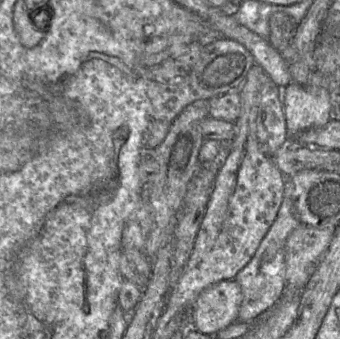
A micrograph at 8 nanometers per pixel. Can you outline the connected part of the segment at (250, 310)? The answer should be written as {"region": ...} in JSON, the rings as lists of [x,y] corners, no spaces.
{"region":[[[284,197],[276,219],[262,239],[256,253],[233,278],[239,284],[243,296],[238,314],[239,321],[254,321],[260,314],[272,308],[281,298],[287,286],[285,244],[290,233],[300,224],[292,199]]]}

